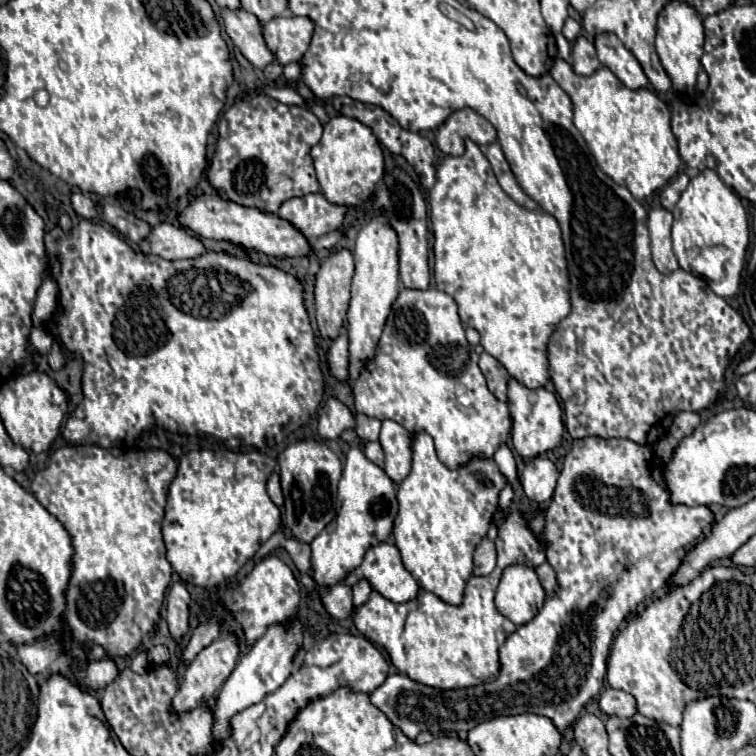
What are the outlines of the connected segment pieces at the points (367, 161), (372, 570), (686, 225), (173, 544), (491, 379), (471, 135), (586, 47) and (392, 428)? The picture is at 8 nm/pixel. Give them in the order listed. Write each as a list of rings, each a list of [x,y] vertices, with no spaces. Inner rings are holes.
[[[336,115],[330,117],[328,123],[322,125],[324,133],[318,145],[310,149],[310,155],[314,159],[318,185],[324,193],[324,197],[330,203],[338,205],[360,205],[366,203],[374,191],[374,185],[382,179],[384,173],[384,157],[382,147],[372,129],[352,117]]]
[[[380,543],[368,549],[362,565],[356,569],[358,579],[366,579],[374,591],[392,603],[406,603],[416,599],[418,583],[404,569],[400,551],[392,543]]]
[[[704,169],[690,179],[688,189],[680,195],[672,215],[672,245],[680,267],[702,277],[716,295],[732,297],[740,287],[750,239],[748,217],[738,195],[722,183],[716,171]]]
[[[190,451],[178,457],[178,471],[168,487],[162,537],[166,545],[166,557],[184,583],[212,589],[236,579],[236,575],[252,561],[260,543],[266,543],[270,535],[278,531],[280,509],[266,493],[266,479],[274,471],[274,465],[274,459],[258,451]]]
[[[482,353],[480,355],[480,361],[478,361],[478,367],[482,371],[482,375],[486,377],[486,383],[488,383],[488,389],[496,395],[496,399],[500,401],[506,401],[506,389],[508,389],[508,383],[510,383],[510,375],[508,371],[488,353]]]
[[[460,109],[438,127],[436,145],[446,155],[460,155],[464,153],[464,139],[472,139],[476,145],[488,145],[496,140],[496,130],[476,111]]]
[[[582,35],[572,45],[572,67],[578,75],[592,75],[600,67],[594,45]]]
[[[384,419],[380,429],[380,445],[386,455],[384,471],[394,483],[402,483],[412,465],[412,433],[396,421]]]

